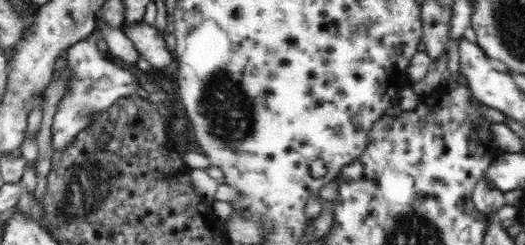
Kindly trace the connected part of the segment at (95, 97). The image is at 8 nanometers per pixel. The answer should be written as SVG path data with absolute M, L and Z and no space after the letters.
M91 33L89 37L75 43L67 53L74 77L71 86L67 88L65 97L57 107L57 113L51 124L50 144L53 152L65 149L74 137L89 125L93 115L105 113L121 97L134 95L137 94L138 89L142 90L137 75L133 75L124 67L119 67L110 56L105 56L99 51L95 33Z

